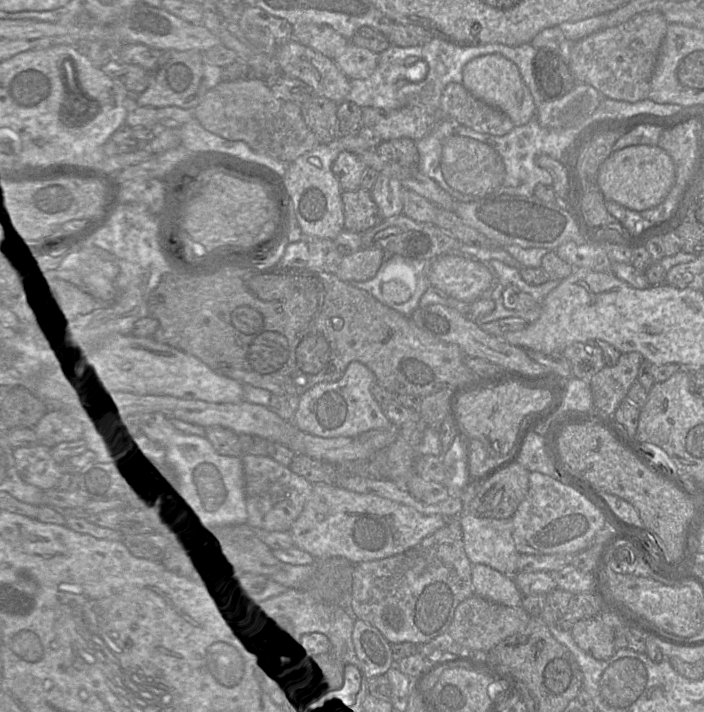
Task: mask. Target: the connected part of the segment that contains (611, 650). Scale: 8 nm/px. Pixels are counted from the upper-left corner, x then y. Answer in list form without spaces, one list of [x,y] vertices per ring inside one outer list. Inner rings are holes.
[[[599,617],[579,620],[570,632],[577,645],[597,660],[607,660],[617,651]]]

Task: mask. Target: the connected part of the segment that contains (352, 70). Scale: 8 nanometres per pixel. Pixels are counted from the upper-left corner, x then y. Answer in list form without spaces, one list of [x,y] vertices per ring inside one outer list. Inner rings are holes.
[[[350,42],[334,59],[340,70],[350,79],[366,79],[377,67],[379,54]]]

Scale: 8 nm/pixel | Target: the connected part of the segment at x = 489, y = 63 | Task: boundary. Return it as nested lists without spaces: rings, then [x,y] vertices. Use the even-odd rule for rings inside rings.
[[[486,54],[467,62],[462,70],[464,87],[478,100],[505,113],[514,126],[524,125],[536,117],[536,105],[518,67],[501,54]]]

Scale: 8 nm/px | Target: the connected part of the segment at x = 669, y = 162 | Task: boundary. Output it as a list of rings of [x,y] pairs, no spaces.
[[[636,145],[613,152],[599,167],[597,183],[605,201],[614,201],[633,211],[641,212],[664,201],[676,179],[675,165],[669,154],[659,146]]]

